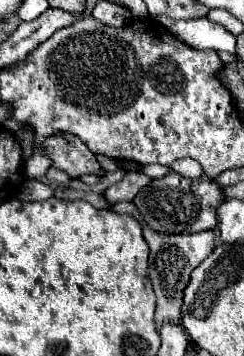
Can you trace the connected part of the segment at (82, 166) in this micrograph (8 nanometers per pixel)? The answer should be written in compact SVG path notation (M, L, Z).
M65 134L51 136L45 142L45 150L51 156L53 166L65 170L73 178L79 178L81 174L105 176L105 170L97 162L95 154L89 152L89 148L85 148L83 142L77 140L77 136L73 134L69 134L67 138Z

